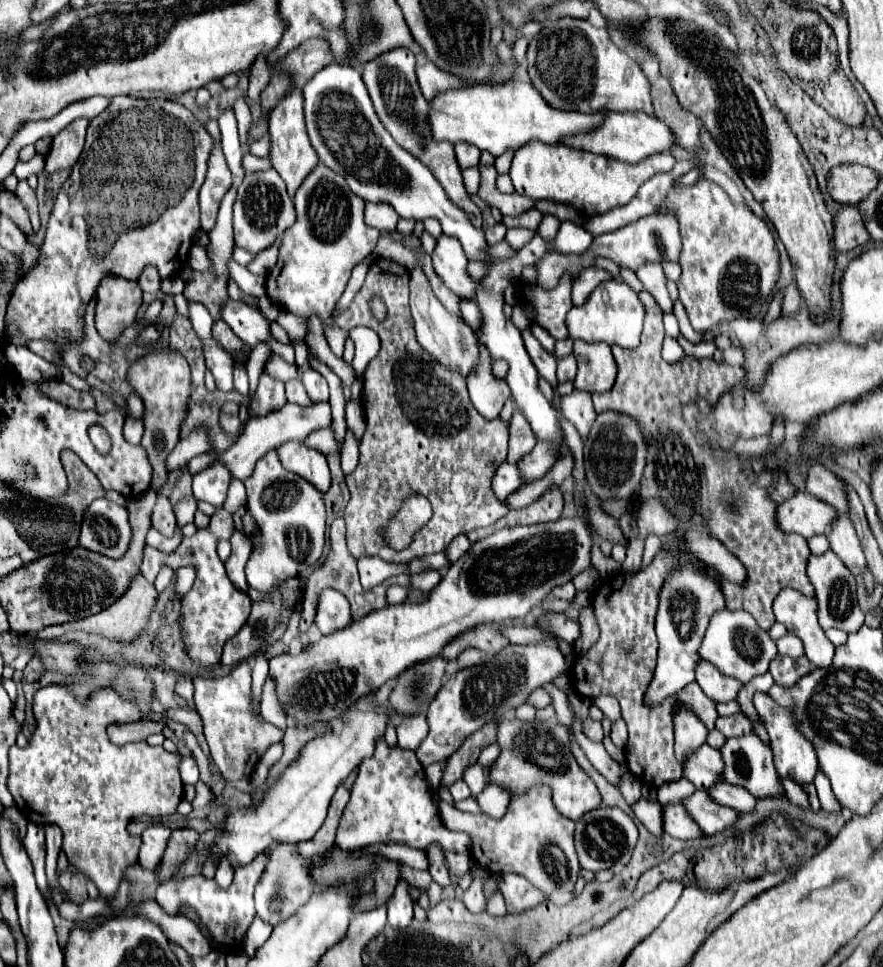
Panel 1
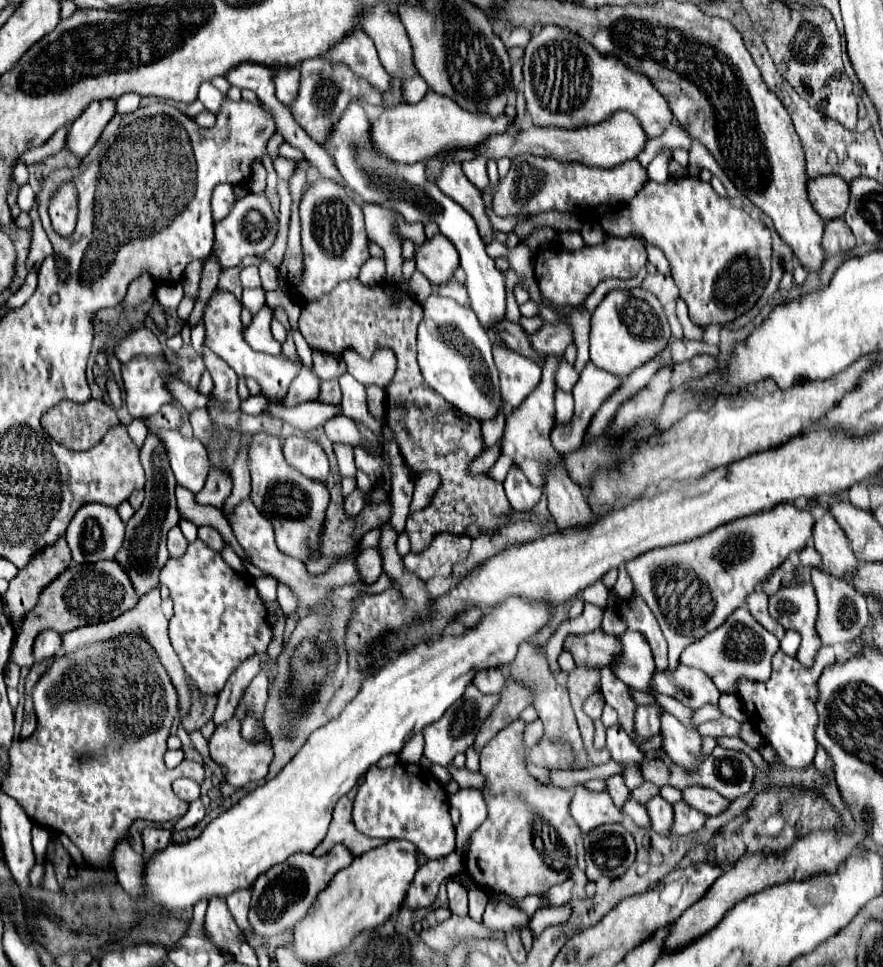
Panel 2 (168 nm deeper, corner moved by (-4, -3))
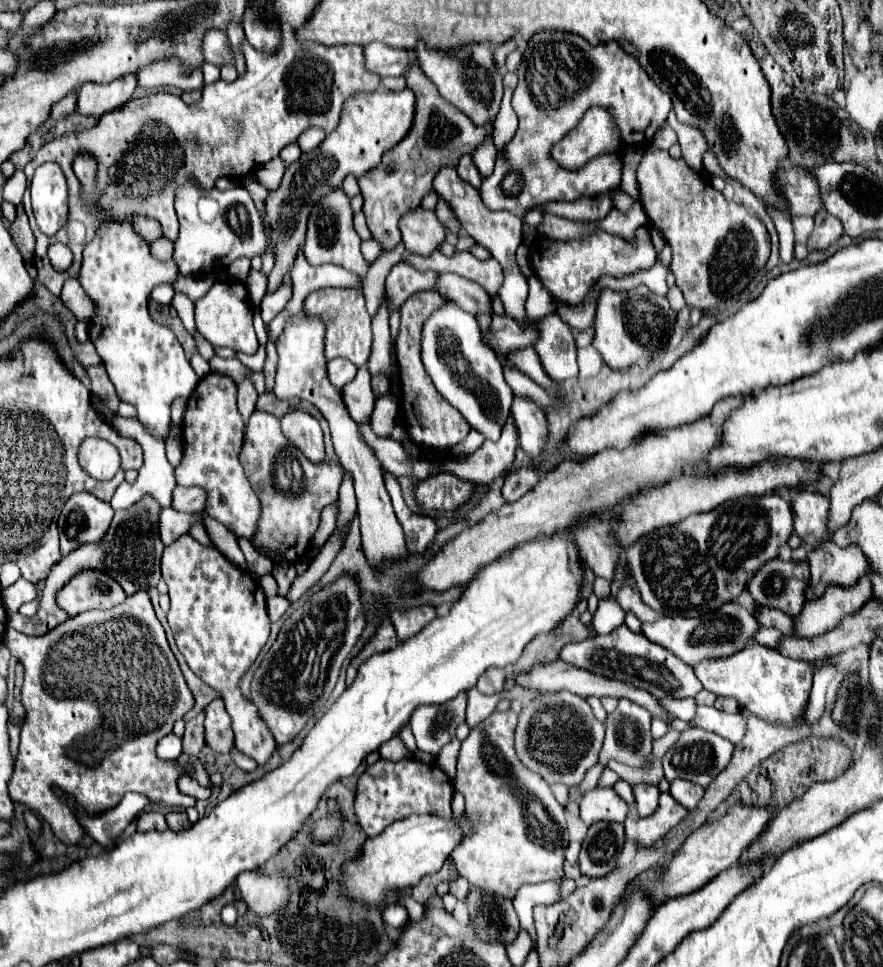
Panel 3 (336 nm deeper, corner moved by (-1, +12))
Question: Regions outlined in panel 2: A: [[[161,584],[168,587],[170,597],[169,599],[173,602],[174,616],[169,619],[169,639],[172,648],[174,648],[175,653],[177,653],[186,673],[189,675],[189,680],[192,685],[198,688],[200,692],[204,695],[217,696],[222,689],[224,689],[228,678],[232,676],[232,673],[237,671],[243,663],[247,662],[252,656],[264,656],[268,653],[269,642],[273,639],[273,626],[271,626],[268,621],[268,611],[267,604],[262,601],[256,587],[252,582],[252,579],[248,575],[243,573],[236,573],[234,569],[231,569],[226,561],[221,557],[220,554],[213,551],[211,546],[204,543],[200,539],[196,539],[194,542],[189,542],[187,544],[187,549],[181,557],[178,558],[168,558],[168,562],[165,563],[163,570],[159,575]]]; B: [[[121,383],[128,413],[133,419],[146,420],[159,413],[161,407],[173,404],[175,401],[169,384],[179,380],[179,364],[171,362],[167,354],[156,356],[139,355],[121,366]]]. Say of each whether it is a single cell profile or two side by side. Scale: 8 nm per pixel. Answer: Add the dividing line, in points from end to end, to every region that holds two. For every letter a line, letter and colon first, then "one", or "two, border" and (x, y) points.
A: one
B: one

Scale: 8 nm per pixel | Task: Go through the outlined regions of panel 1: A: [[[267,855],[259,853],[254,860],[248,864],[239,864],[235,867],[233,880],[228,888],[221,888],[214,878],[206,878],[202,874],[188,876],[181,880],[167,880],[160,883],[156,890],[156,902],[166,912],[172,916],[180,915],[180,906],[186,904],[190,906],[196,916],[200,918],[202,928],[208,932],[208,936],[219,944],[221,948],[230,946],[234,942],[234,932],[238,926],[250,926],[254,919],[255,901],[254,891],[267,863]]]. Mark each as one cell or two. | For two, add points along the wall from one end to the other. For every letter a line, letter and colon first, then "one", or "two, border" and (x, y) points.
A: one

